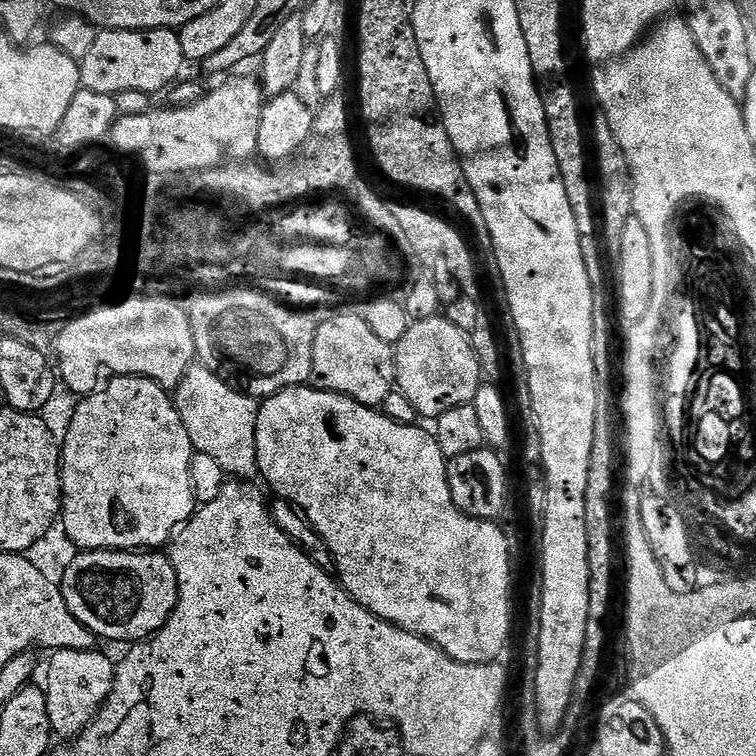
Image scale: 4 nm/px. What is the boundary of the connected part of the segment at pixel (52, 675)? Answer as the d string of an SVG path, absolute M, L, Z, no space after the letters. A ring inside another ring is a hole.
M61 648L51 653L52 661L48 664L48 684L44 693L48 699L50 710L50 726L57 737L75 738L88 729L92 719L100 712L100 707L108 700L112 693L114 678L116 677L116 664L101 650L66 650Z

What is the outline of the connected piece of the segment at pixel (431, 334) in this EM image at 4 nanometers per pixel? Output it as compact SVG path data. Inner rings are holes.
M437 314L429 320L417 320L395 345L396 388L414 406L417 417L435 418L454 410L454 406L471 404L482 383L480 360L472 348L469 333Z

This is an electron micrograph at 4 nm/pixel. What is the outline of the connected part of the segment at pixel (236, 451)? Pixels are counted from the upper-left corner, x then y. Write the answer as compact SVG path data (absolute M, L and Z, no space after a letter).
M196 362L174 389L174 399L195 451L215 458L218 466L222 466L225 477L235 478L240 482L252 482L259 477L256 431L260 409L253 397L222 382L222 378Z

